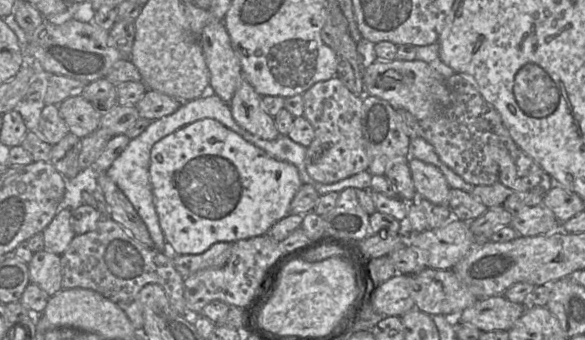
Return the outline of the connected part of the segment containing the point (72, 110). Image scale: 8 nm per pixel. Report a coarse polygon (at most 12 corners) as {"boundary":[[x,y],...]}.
{"boundary":[[82,95],[58,109],[69,132],[80,139],[99,127],[103,115]]}

